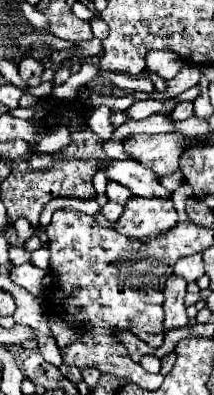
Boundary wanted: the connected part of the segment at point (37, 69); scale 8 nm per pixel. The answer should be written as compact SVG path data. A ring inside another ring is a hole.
M25 54L23 60L19 62L21 80L27 84L29 78L35 78L35 76L41 76L41 74L43 74L43 64L39 64L31 54Z

